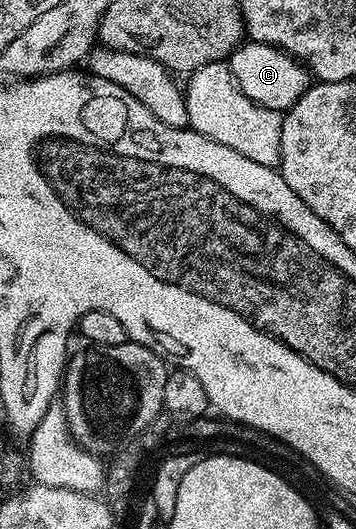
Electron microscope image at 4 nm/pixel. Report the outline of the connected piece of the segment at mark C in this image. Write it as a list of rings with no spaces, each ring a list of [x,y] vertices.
[[[240,42],[229,56],[229,66],[235,83],[247,97],[254,103],[260,103],[263,107],[280,113],[294,105],[307,92],[309,86],[306,66],[289,52],[269,43]]]

